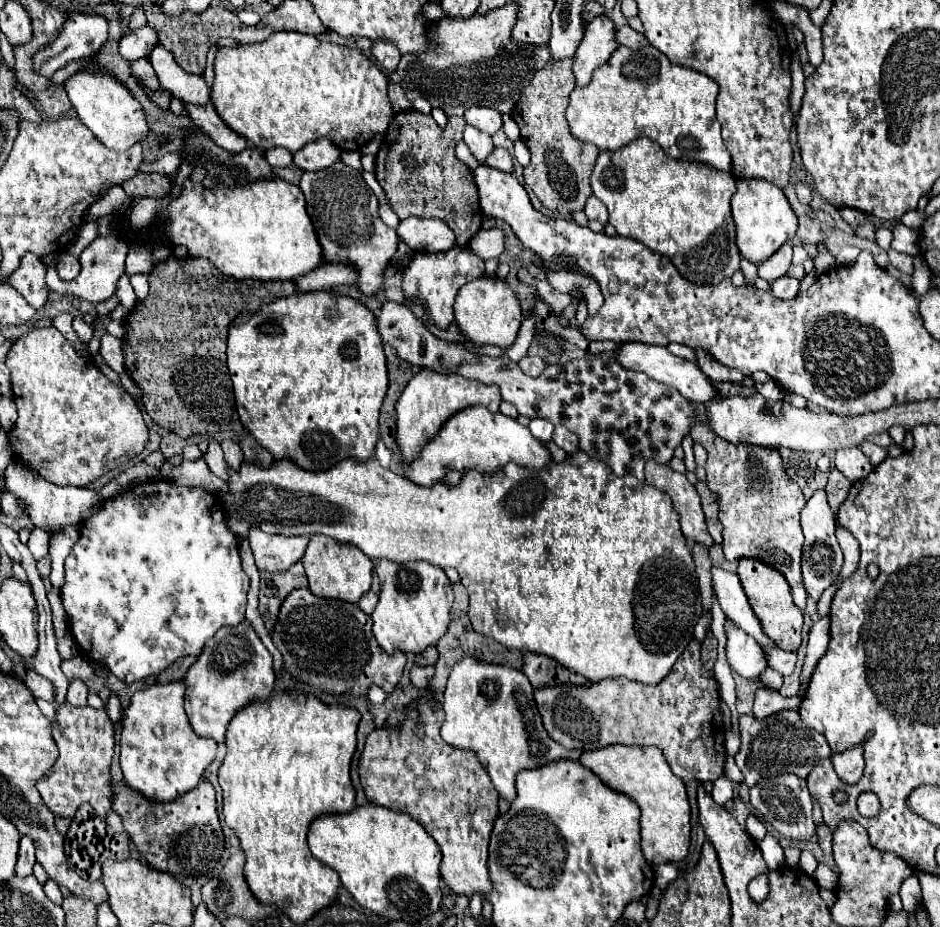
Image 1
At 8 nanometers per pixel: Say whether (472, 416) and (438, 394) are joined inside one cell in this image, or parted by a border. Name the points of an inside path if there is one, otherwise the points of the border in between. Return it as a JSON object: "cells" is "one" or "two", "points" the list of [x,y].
{"cells":"two","points":[[421,448],[437,431],[441,430],[443,423],[447,419],[450,419],[455,413],[467,407],[482,405],[493,413],[500,411]]}

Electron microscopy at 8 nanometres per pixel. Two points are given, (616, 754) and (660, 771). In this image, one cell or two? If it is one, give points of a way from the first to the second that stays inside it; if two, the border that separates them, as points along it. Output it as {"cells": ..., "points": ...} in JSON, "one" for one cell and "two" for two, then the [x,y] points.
{"cells":"one","points":[[632,770]]}

